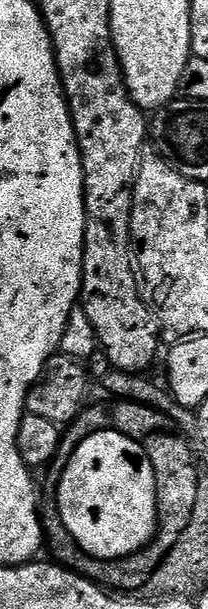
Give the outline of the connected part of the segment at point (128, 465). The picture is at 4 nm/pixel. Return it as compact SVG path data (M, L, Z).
M115 430L90 434L90 438L74 450L61 475L60 485L57 486L57 506L66 530L73 536L73 542L94 559L121 560L142 551L156 535L154 466L150 466L143 443Z

